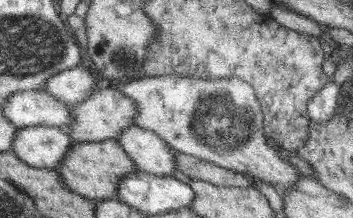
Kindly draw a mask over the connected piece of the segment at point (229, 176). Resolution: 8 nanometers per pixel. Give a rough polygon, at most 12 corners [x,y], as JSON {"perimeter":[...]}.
{"perimeter":[[176,152],[175,165],[190,179],[234,188],[254,184],[236,171]]}

